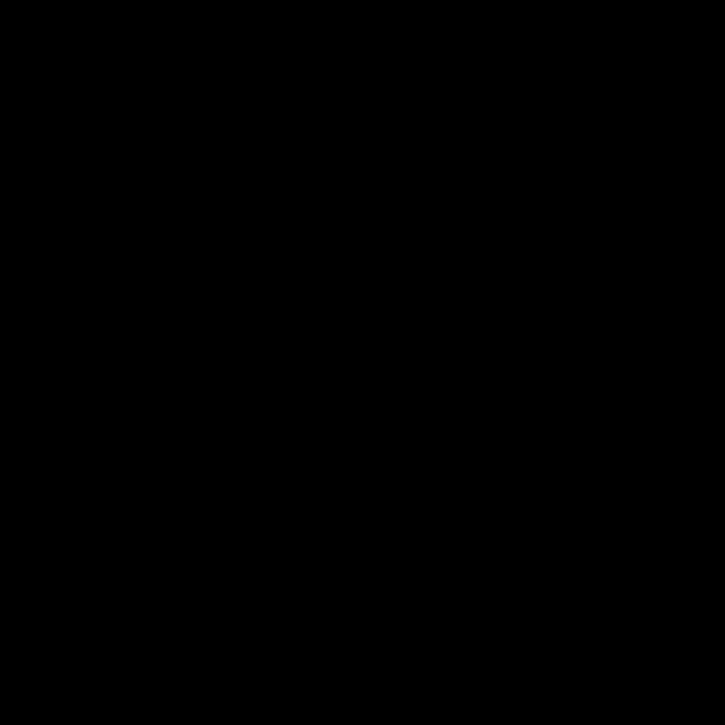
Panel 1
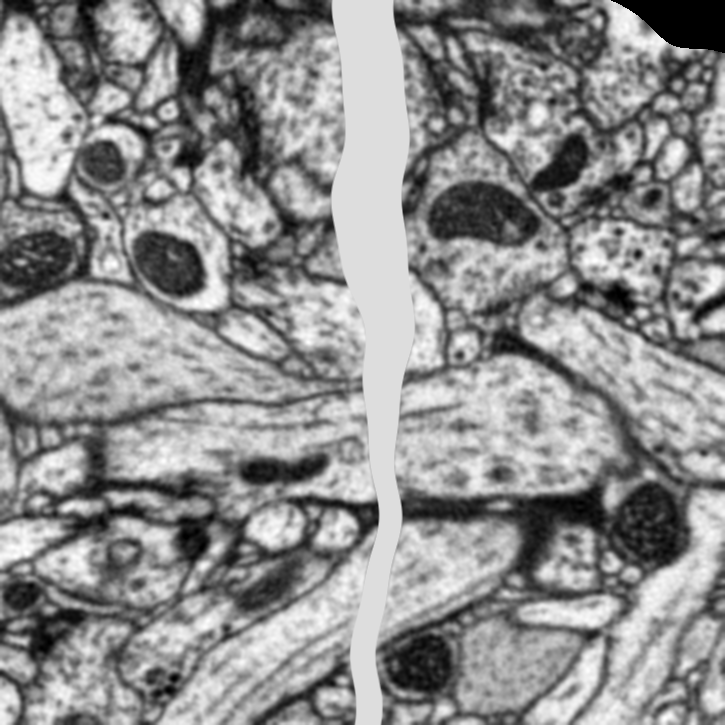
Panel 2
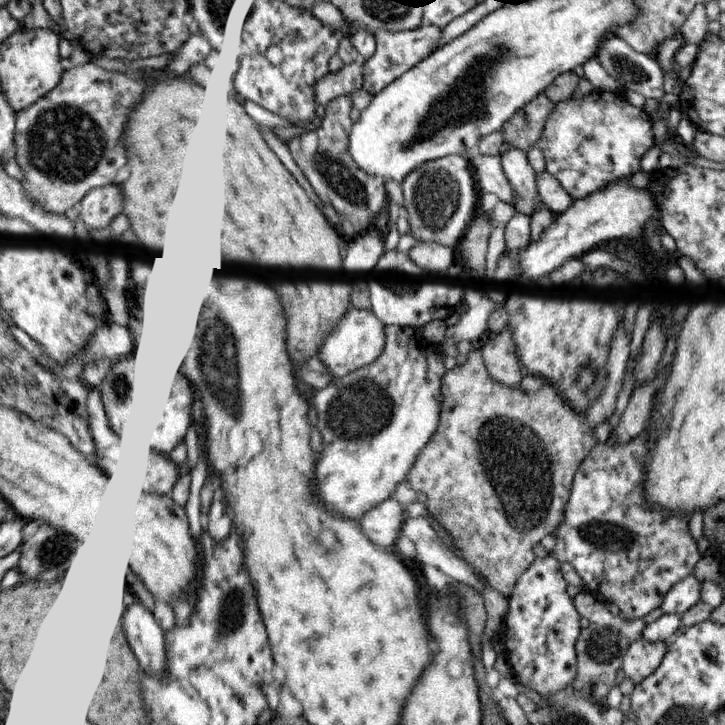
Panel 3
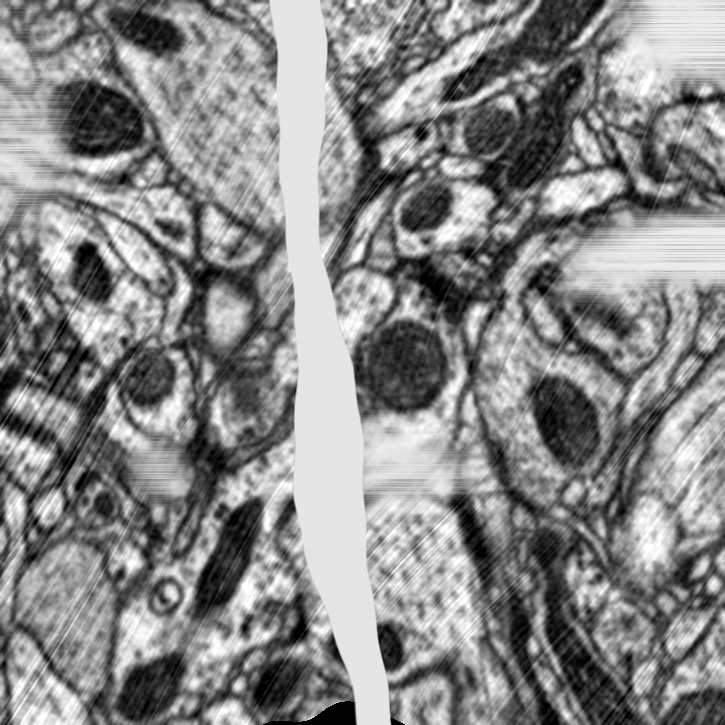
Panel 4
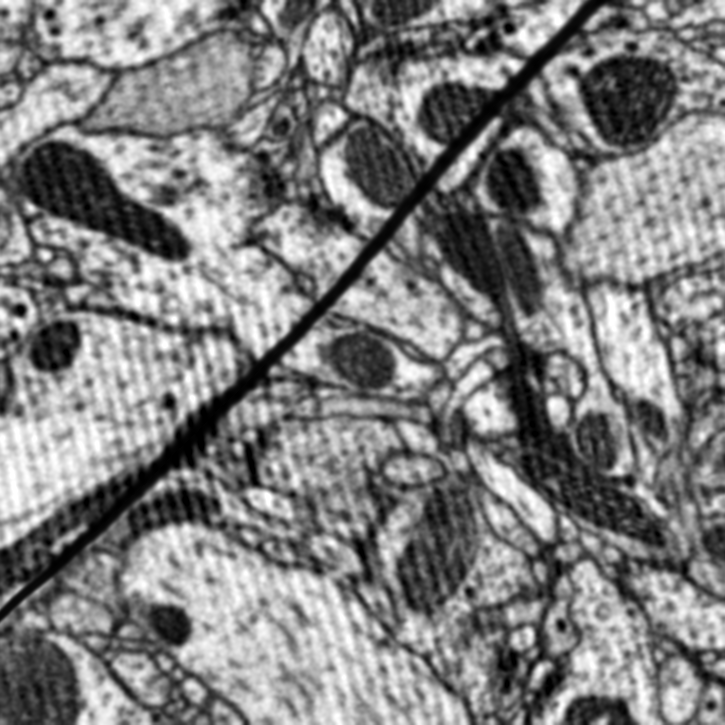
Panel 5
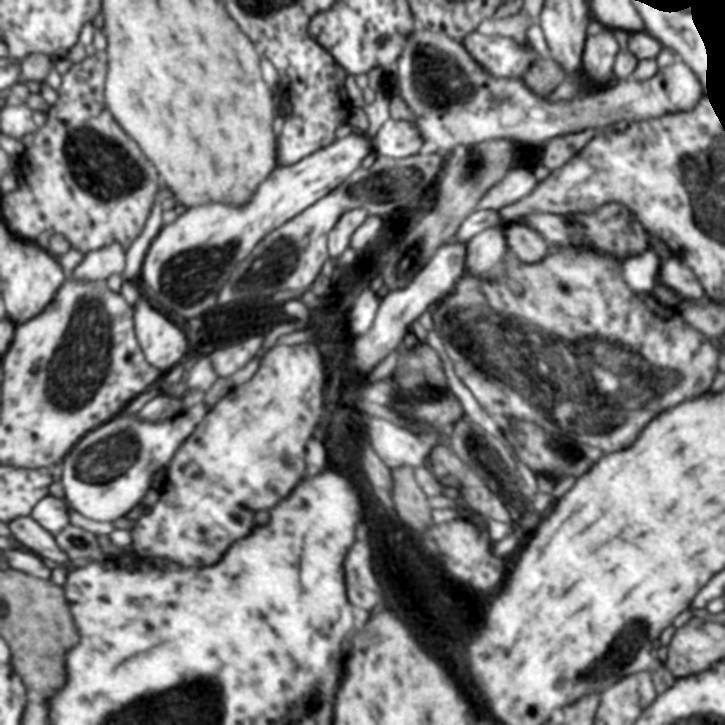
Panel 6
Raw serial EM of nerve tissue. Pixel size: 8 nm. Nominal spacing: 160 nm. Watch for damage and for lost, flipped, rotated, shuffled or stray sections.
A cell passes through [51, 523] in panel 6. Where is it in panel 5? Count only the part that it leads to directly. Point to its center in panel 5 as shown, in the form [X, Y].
[326, 122]

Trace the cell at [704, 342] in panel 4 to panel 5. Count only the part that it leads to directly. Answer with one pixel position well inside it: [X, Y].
[439, 555]

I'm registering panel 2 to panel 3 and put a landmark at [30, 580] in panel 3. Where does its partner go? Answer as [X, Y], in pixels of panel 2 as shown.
[431, 679]

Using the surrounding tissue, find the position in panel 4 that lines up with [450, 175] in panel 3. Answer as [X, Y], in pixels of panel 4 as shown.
[517, 109]

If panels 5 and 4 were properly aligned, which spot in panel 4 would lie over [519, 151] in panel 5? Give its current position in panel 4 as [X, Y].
[147, 216]

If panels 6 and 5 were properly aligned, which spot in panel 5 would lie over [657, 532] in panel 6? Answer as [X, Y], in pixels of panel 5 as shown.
[281, 647]

